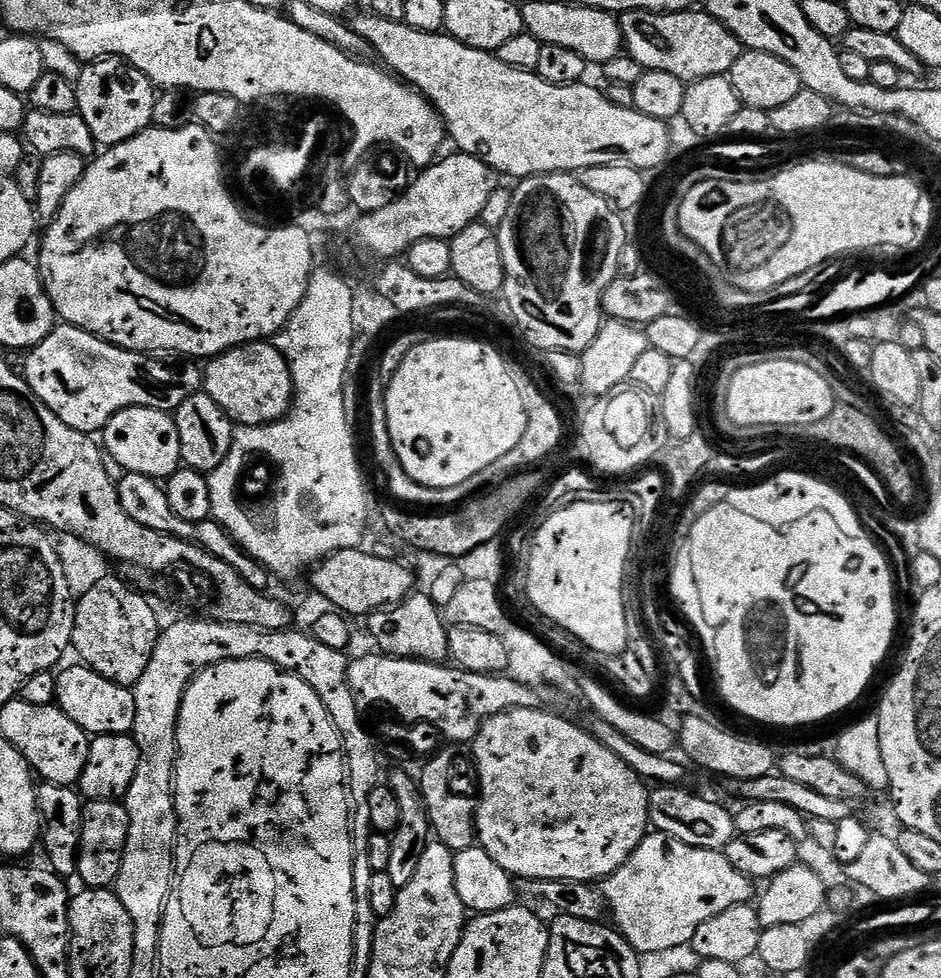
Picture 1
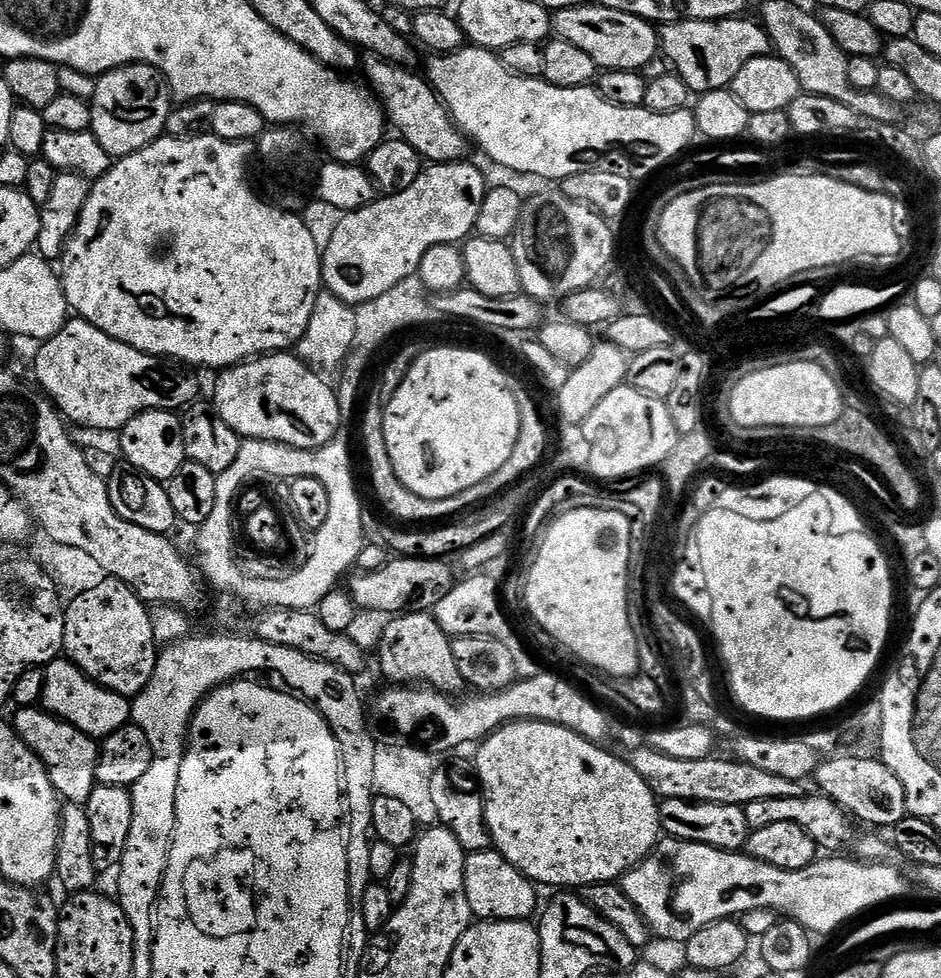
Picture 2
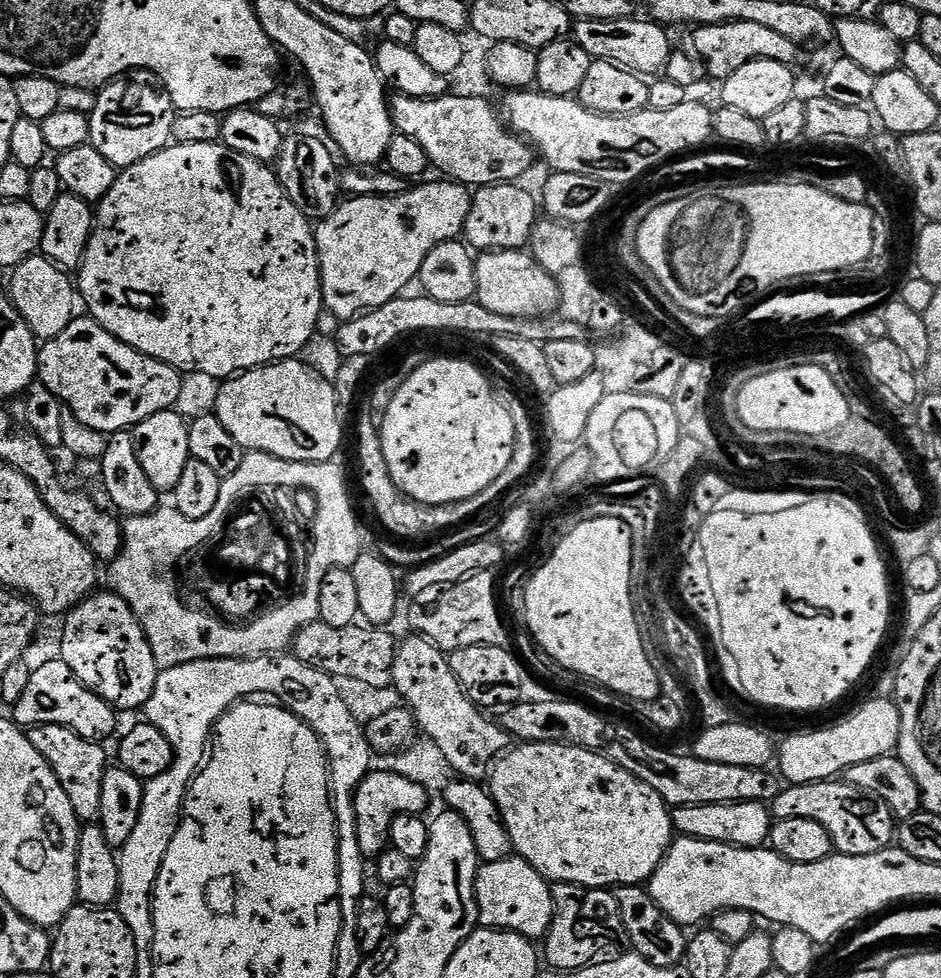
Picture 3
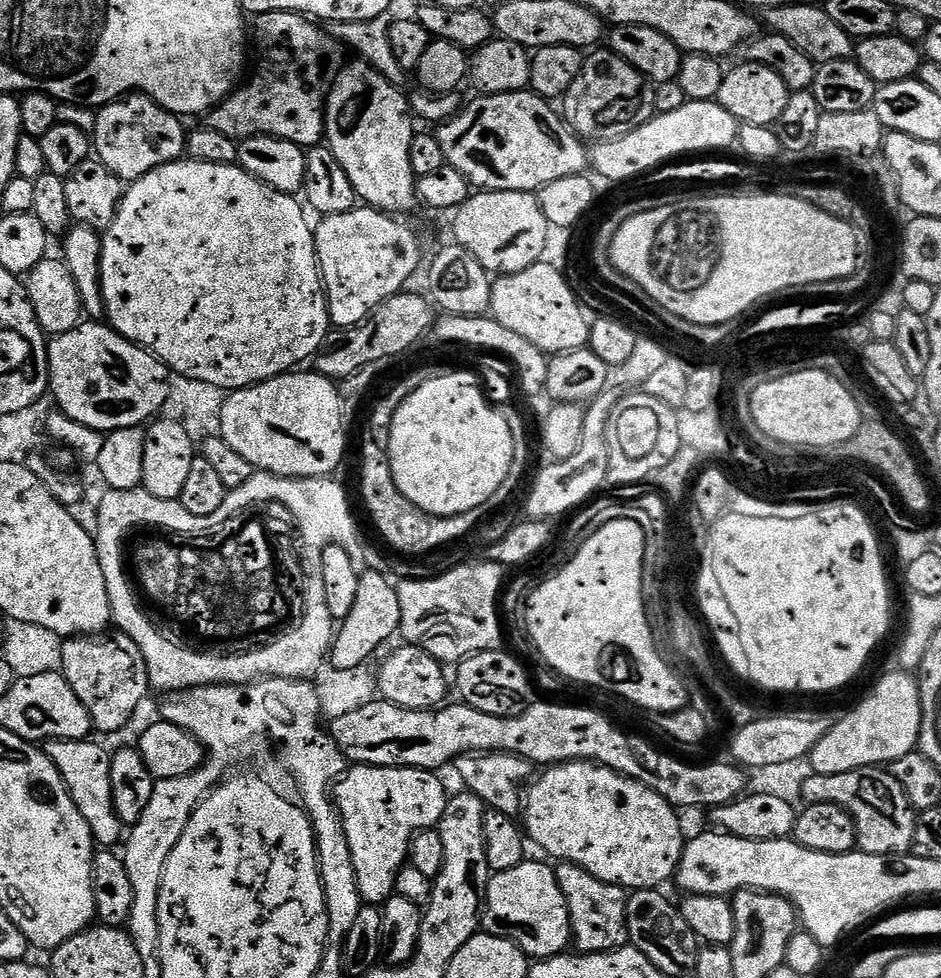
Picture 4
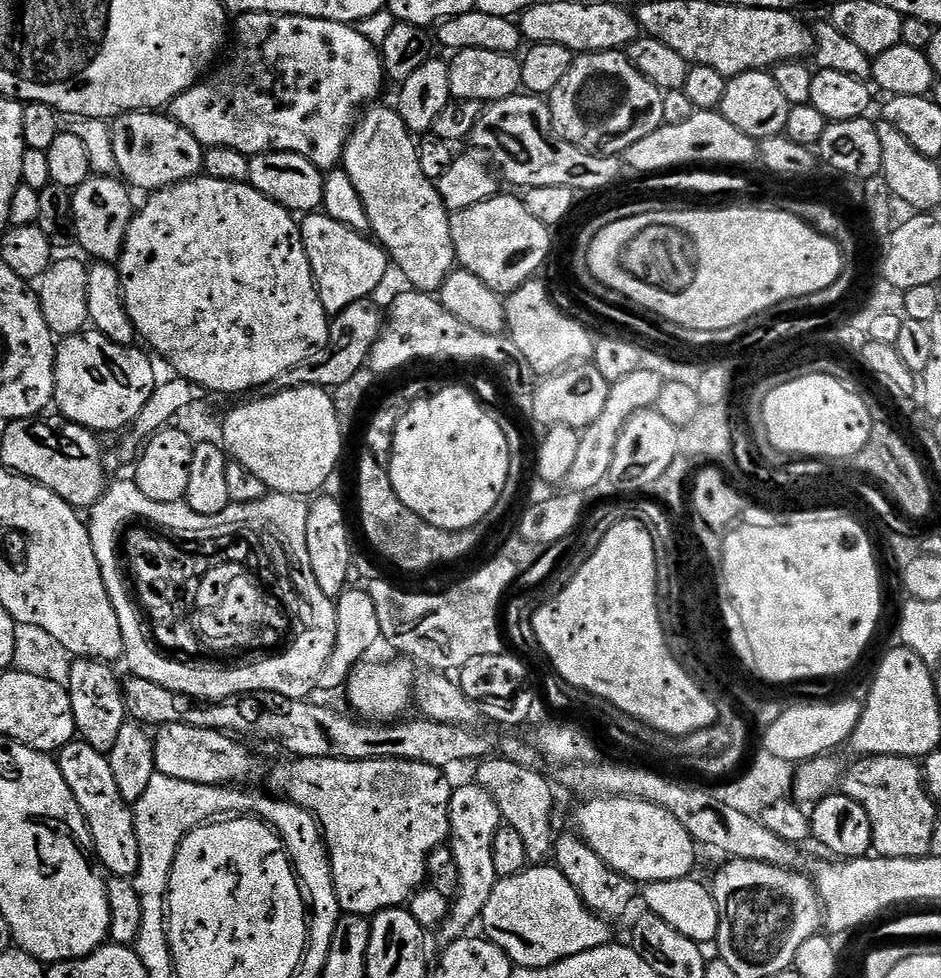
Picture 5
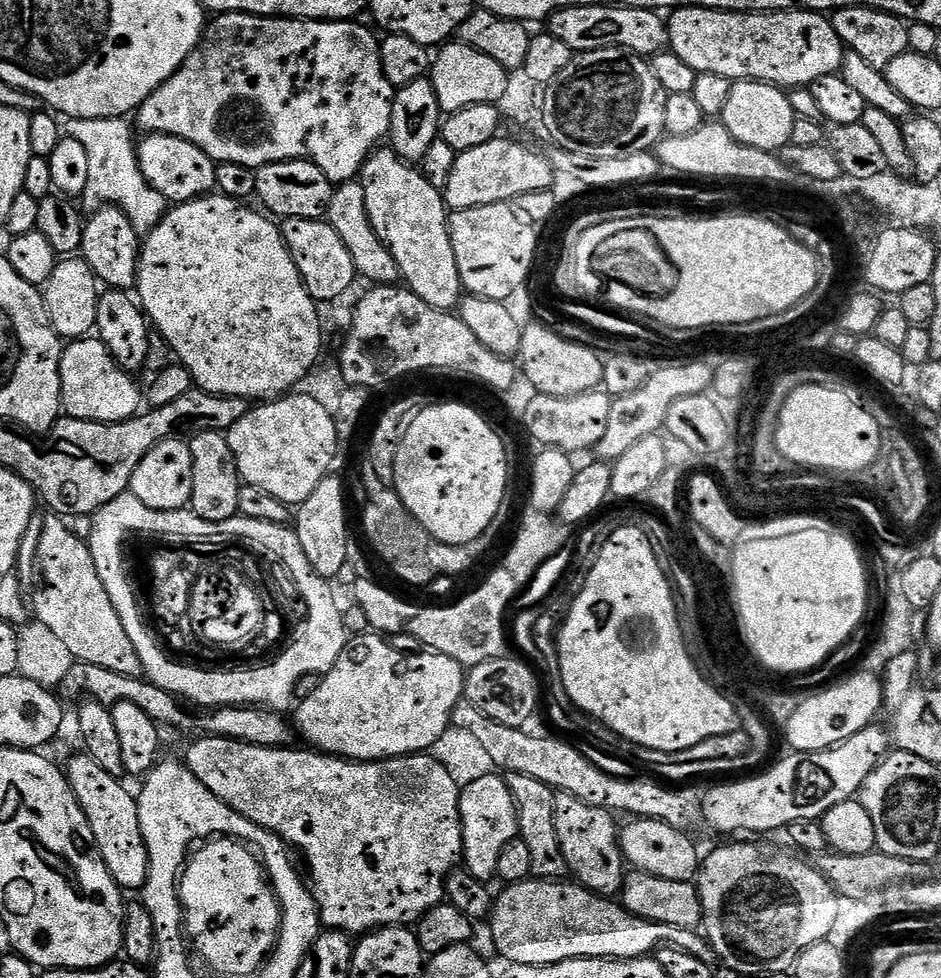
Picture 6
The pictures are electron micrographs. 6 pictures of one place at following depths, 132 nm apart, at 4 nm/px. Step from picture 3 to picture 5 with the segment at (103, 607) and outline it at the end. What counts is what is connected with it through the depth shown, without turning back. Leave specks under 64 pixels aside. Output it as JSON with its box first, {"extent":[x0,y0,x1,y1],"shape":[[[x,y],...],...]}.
{"extent":[66,658,130,754],"shape":[[[80,658],[73,663],[66,683],[79,739],[94,746],[94,750],[105,754],[114,750],[118,733],[130,716],[124,704],[124,686],[121,677],[116,677],[116,672],[112,668],[115,667],[111,663],[102,660]]]}

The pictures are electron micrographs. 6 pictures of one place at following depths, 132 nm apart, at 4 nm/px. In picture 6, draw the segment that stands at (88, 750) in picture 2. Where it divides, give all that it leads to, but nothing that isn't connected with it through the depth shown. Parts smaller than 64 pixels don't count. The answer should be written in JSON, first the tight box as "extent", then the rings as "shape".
{"extent":[66,754,148,893],"shape":[[[87,754],[72,756],[66,764],[66,775],[70,790],[74,790],[74,798],[78,798],[78,806],[82,806],[82,814],[90,822],[90,830],[94,834],[96,849],[100,851],[102,862],[106,862],[106,870],[114,878],[114,882],[125,893],[139,893],[148,877],[148,851],[142,838],[142,822],[138,822],[137,797],[132,796],[120,785],[115,776],[106,774],[94,758]]]}

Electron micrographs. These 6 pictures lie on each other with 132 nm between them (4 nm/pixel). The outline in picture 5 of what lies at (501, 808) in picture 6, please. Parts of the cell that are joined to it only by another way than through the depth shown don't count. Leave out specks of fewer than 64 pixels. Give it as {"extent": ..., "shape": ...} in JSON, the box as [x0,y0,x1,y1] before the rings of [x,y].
{"extent":[438,782,502,945],"shape":[[[473,782],[470,786],[453,788],[450,798],[450,847],[452,857],[458,866],[458,882],[460,891],[451,901],[448,917],[440,923],[438,935],[441,945],[453,944],[469,935],[472,923],[479,921],[486,910],[486,902],[494,891],[498,879],[494,870],[494,834],[502,827],[498,802],[481,784]]]}

